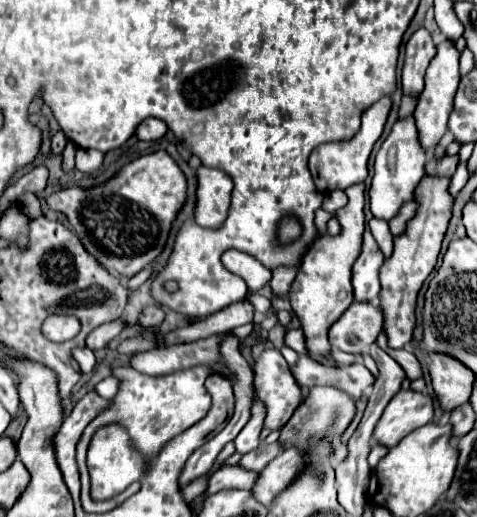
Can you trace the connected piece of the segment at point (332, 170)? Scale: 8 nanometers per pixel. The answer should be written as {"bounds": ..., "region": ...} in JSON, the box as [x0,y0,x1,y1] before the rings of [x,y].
{"bounds":[308,96,391,191],"region":[[[383,96],[381,100],[377,100],[371,108],[367,108],[363,112],[361,128],[351,140],[337,140],[337,142],[321,144],[311,152],[308,168],[318,191],[345,190],[345,188],[349,188],[357,182],[363,182],[367,178],[367,160],[369,160],[369,154],[371,154],[375,142],[379,140],[379,136],[383,132],[389,110],[391,110],[391,98]]]}

